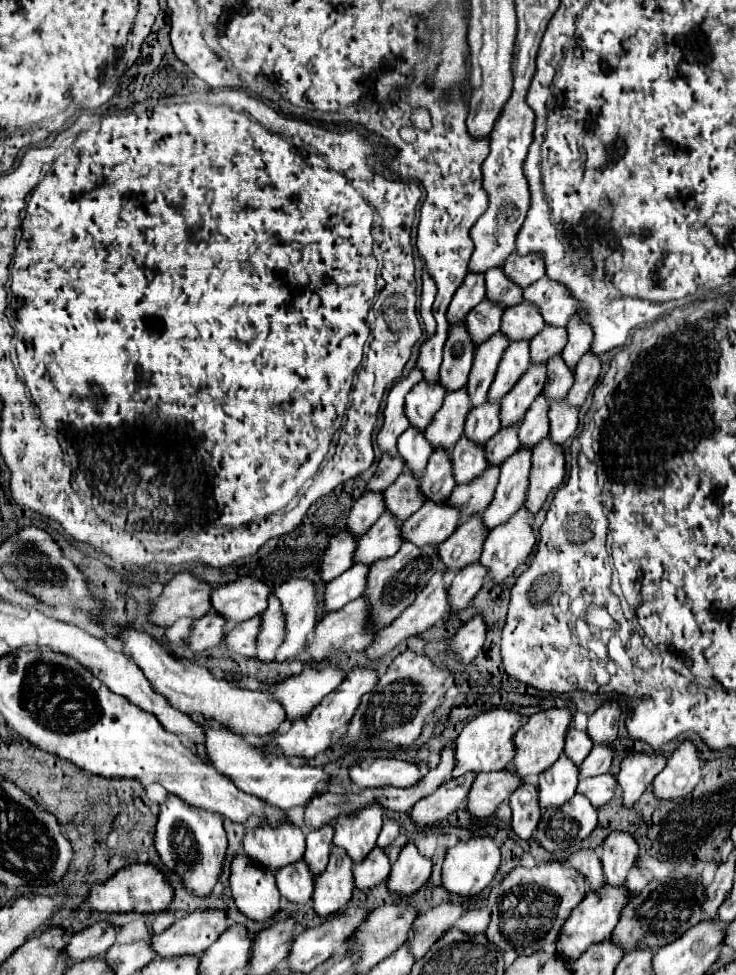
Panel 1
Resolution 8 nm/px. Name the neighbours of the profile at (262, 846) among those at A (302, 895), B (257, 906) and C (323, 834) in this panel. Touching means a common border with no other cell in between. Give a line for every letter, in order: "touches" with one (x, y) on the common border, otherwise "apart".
A: touches (288, 864)
B: touches (257, 863)
C: touches (305, 845)

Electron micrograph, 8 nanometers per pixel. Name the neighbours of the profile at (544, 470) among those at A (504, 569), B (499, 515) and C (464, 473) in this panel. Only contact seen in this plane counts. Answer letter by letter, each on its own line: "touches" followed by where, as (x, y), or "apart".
A: touches (529, 509)
B: touches (528, 478)
C: apart

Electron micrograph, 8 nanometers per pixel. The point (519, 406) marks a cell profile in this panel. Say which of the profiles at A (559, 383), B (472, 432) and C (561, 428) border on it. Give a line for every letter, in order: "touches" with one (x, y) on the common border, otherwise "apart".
A: touches (546, 377)
B: touches (499, 414)
C: apart

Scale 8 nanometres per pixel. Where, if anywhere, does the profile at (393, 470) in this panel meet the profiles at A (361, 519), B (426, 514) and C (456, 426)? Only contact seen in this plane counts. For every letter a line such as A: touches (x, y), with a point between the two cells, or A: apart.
A: touches (373, 490)
B: apart
C: apart

